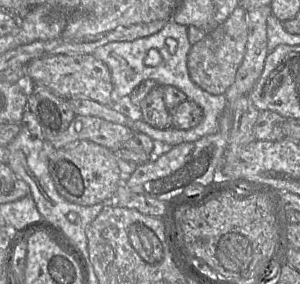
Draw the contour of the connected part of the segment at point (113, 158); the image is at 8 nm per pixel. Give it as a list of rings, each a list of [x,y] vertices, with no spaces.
[[[80,140],[64,148],[50,150],[48,170],[57,192],[69,202],[92,206],[108,198],[114,198],[121,183],[117,156],[104,146],[88,140]]]

